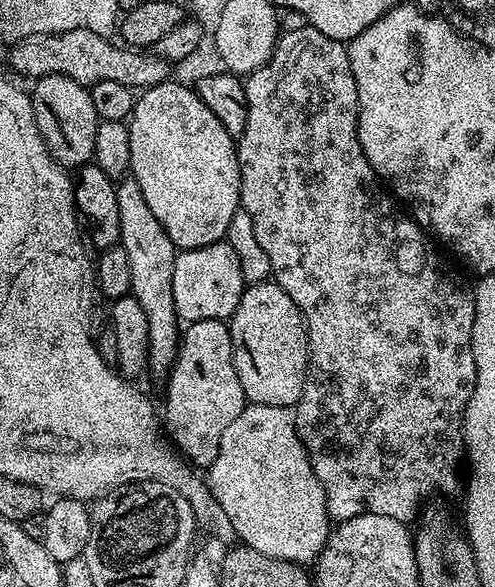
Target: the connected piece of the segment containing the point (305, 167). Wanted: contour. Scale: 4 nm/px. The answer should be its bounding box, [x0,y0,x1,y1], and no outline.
[236,26,476,524]

